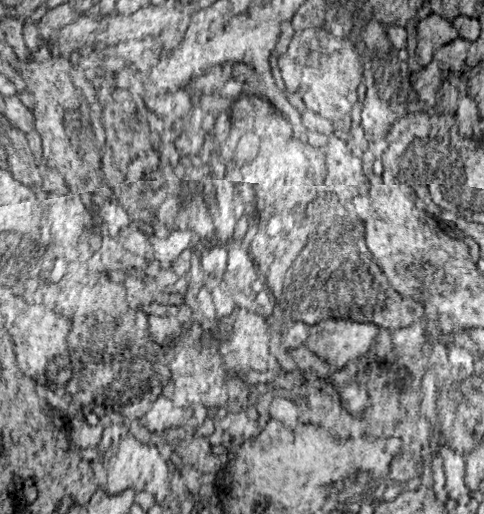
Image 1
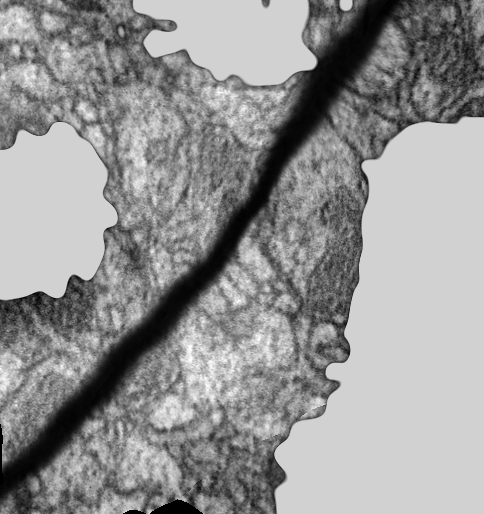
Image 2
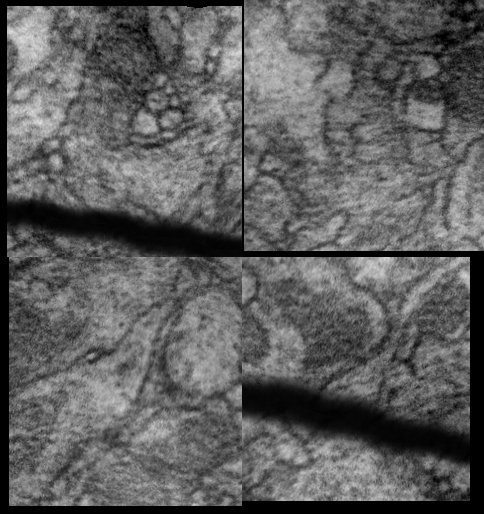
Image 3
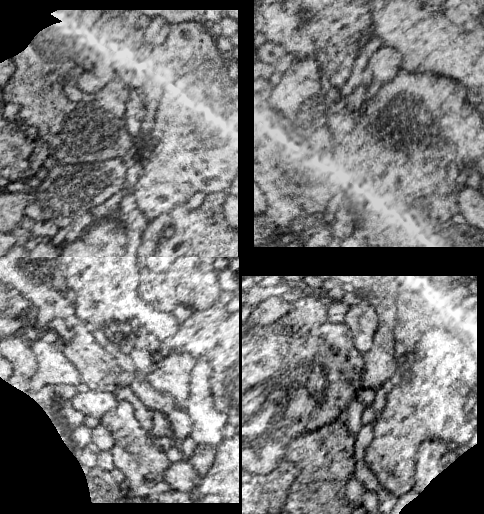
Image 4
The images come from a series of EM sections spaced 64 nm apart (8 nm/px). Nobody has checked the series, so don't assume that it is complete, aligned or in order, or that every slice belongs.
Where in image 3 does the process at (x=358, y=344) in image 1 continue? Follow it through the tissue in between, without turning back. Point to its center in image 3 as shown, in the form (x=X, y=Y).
(x=427, y=107)

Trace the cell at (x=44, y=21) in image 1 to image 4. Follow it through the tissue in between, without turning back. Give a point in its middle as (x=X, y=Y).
(x=182, y=476)

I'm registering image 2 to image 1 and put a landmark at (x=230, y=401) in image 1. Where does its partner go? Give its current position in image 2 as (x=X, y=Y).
(x=253, y=400)

